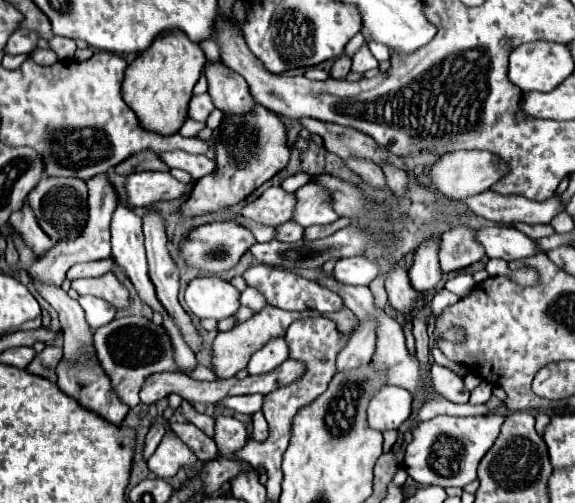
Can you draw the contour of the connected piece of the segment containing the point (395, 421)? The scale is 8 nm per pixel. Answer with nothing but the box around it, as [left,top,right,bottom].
[367,386,411,430]

